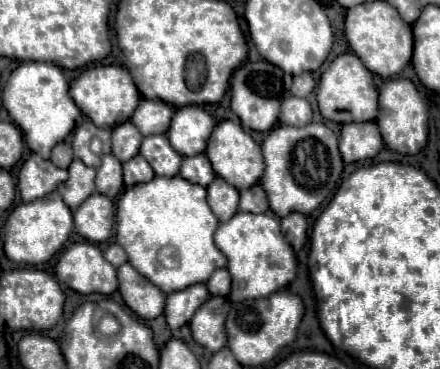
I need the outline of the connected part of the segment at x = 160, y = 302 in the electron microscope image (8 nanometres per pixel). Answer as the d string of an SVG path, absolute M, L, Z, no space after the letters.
M129 262L117 268L119 274L119 292L125 304L145 320L157 318L163 314L165 306L165 292L161 292L153 282L145 280Z

